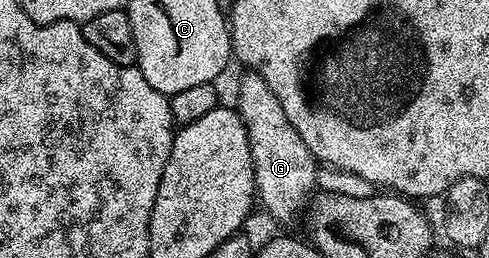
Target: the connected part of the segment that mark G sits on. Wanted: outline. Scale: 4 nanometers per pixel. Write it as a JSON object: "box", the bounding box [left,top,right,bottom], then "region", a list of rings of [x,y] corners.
{"box":[234,71,318,225],"region":[[[248,71],[243,74],[240,86],[236,89],[236,101],[234,108],[240,114],[242,123],[248,132],[248,142],[250,143],[250,153],[254,163],[254,179],[256,180],[256,195],[259,204],[264,204],[264,209],[276,221],[288,225],[296,216],[303,214],[307,210],[317,188],[316,171],[318,162],[312,156],[310,147],[302,143],[302,135],[294,131],[294,123],[286,119],[286,111],[282,111],[282,103],[274,96],[274,91],[266,87],[266,83],[255,71]]]}

